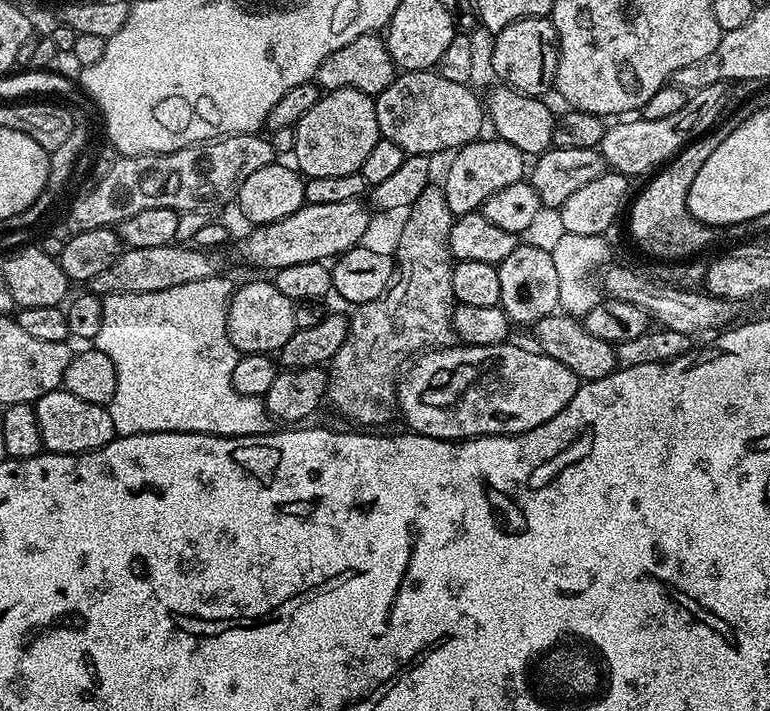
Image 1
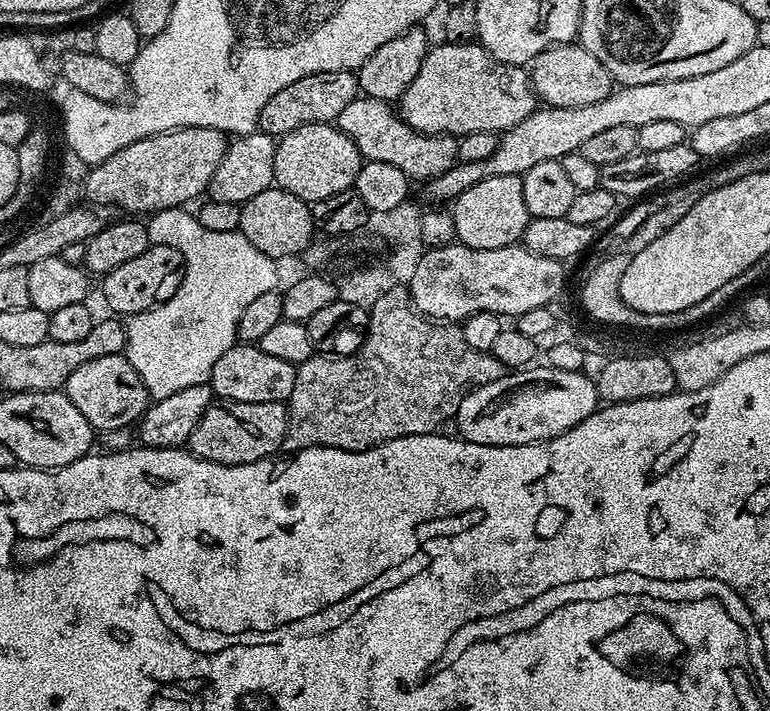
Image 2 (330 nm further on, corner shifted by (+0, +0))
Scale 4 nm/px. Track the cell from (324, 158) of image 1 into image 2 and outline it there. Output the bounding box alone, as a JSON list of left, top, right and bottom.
[274,124,361,202]

